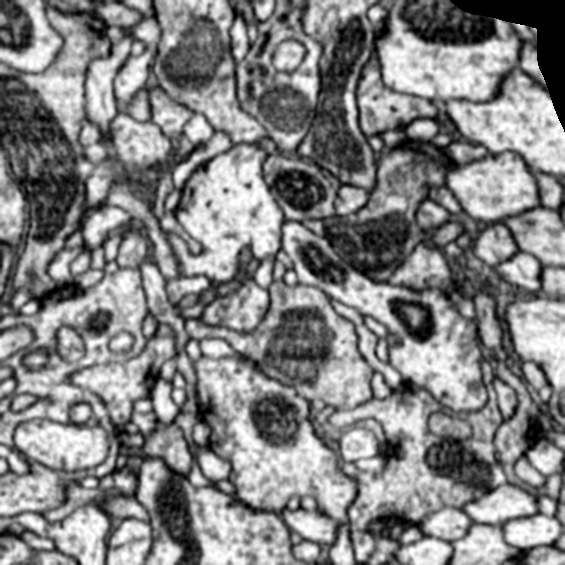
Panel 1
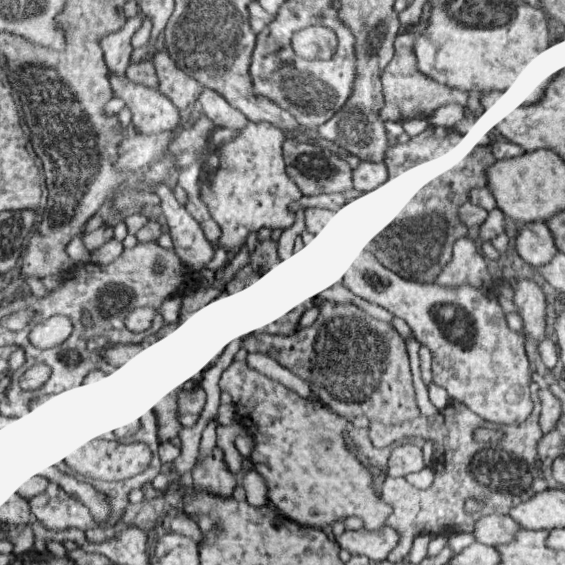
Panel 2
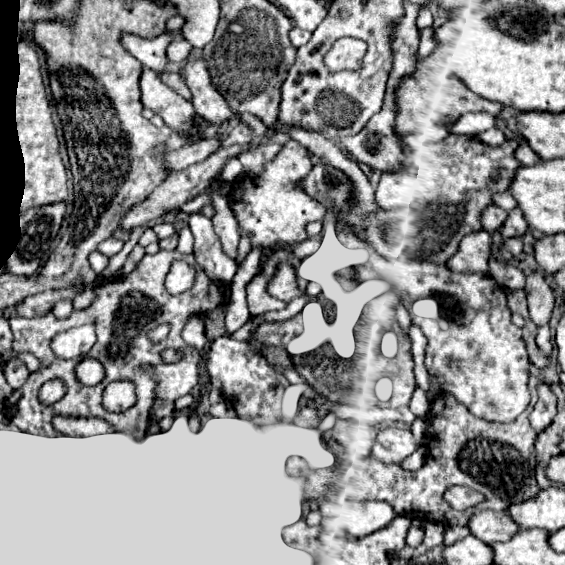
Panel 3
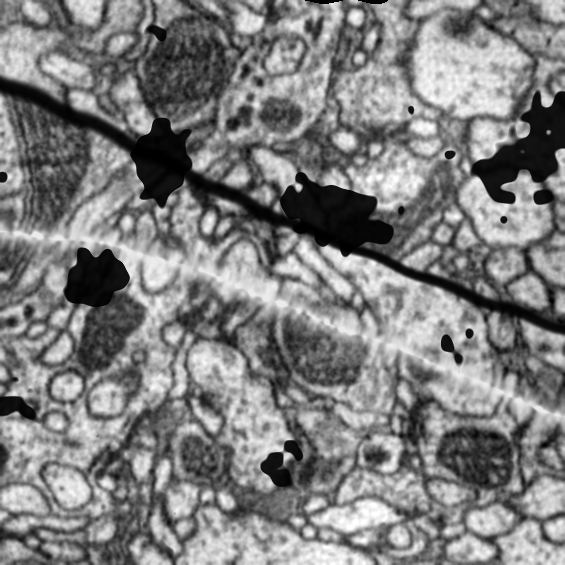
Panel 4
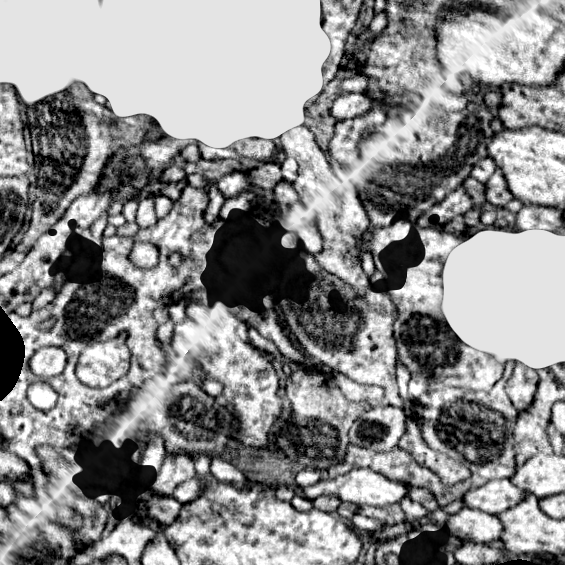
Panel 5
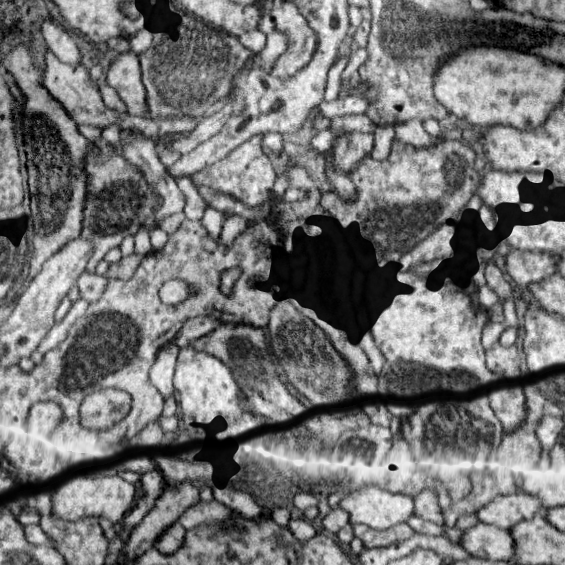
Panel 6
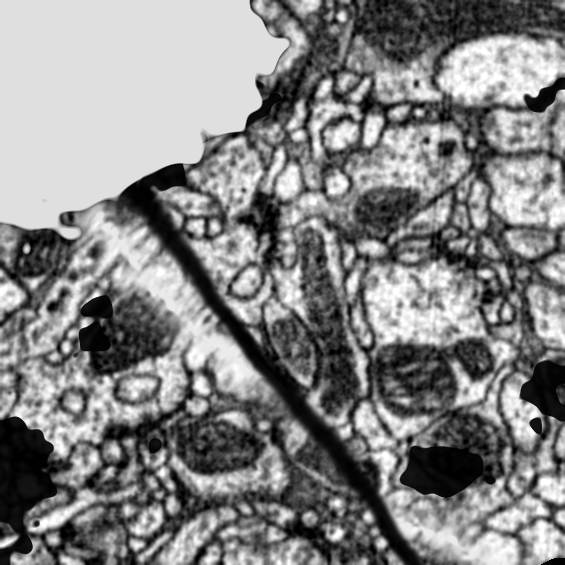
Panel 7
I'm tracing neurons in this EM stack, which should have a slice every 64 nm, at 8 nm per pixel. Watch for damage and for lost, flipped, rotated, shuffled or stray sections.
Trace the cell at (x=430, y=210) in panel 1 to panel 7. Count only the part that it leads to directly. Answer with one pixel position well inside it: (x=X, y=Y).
(x=460, y=218)

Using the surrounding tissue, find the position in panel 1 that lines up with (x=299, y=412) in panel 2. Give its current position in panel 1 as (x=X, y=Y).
(x=255, y=398)

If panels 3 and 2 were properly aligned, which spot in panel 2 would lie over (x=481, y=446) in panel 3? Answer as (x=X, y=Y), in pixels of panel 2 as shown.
(x=490, y=454)

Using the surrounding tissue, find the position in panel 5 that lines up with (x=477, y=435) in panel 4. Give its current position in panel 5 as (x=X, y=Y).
(x=471, y=411)

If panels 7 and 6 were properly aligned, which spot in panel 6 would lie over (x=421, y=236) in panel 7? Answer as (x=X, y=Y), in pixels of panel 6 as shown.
(x=432, y=256)

